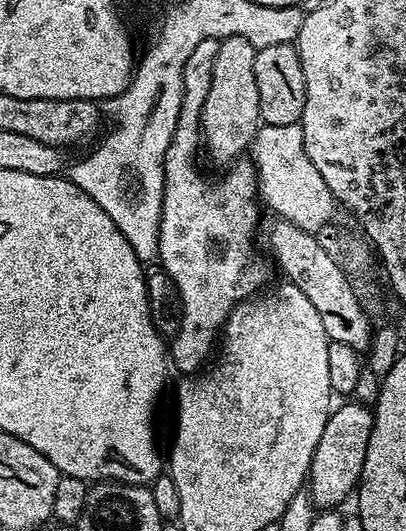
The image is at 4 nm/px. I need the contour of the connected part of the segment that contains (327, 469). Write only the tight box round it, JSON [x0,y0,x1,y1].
[307,400,373,510]

